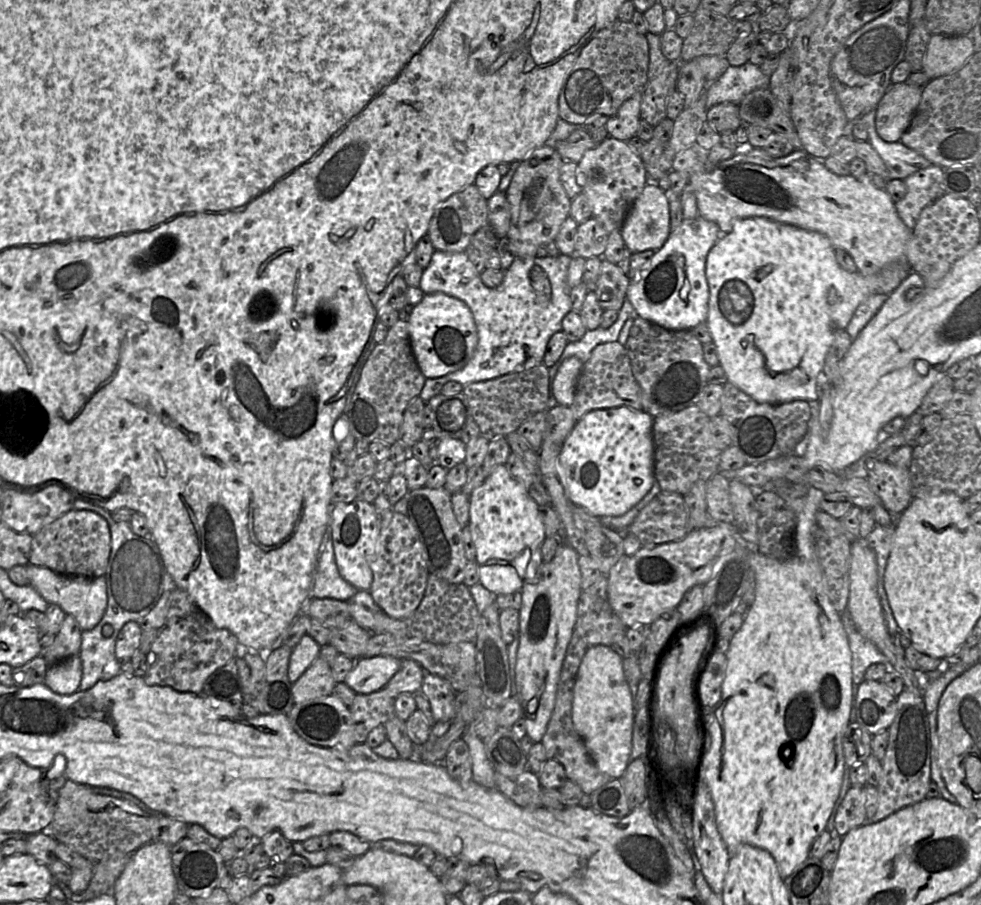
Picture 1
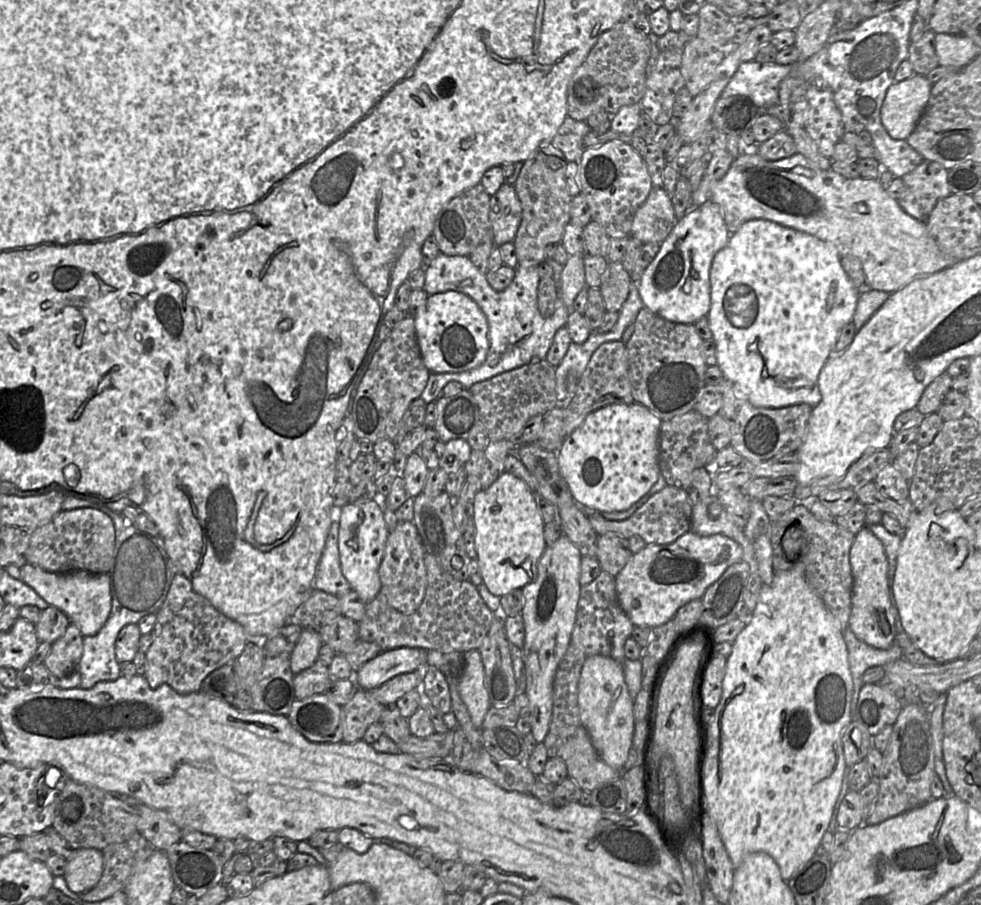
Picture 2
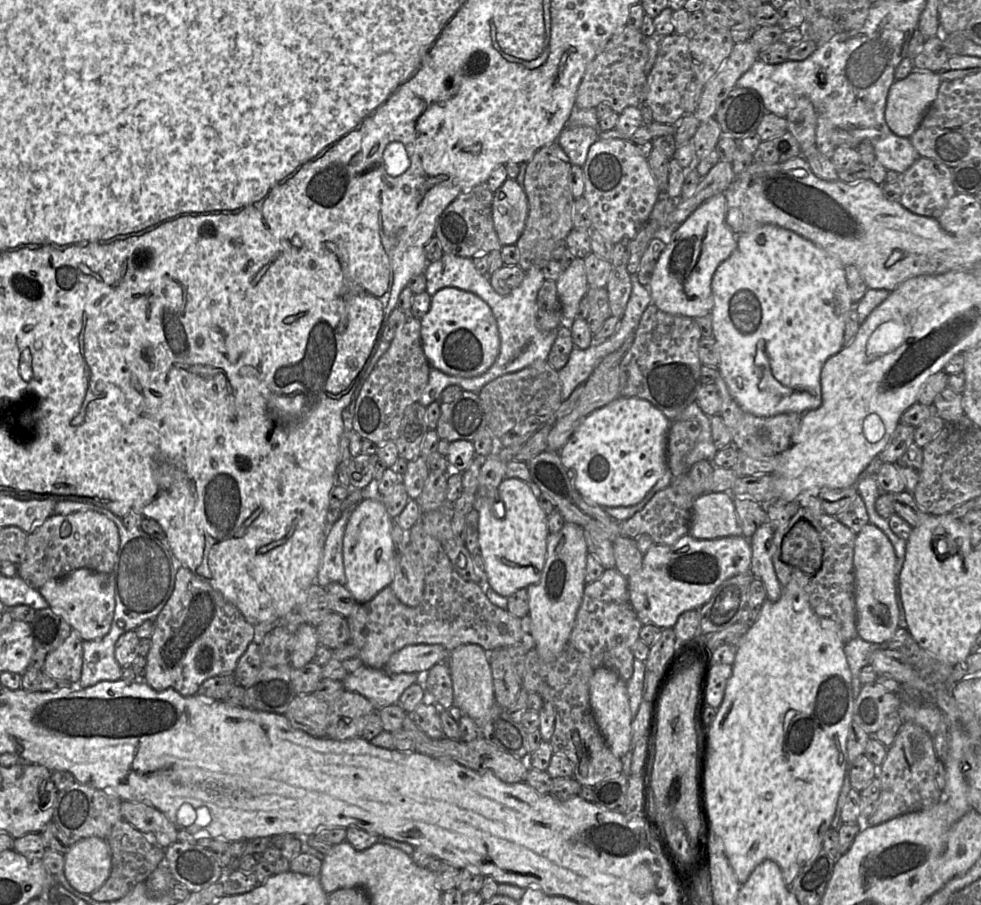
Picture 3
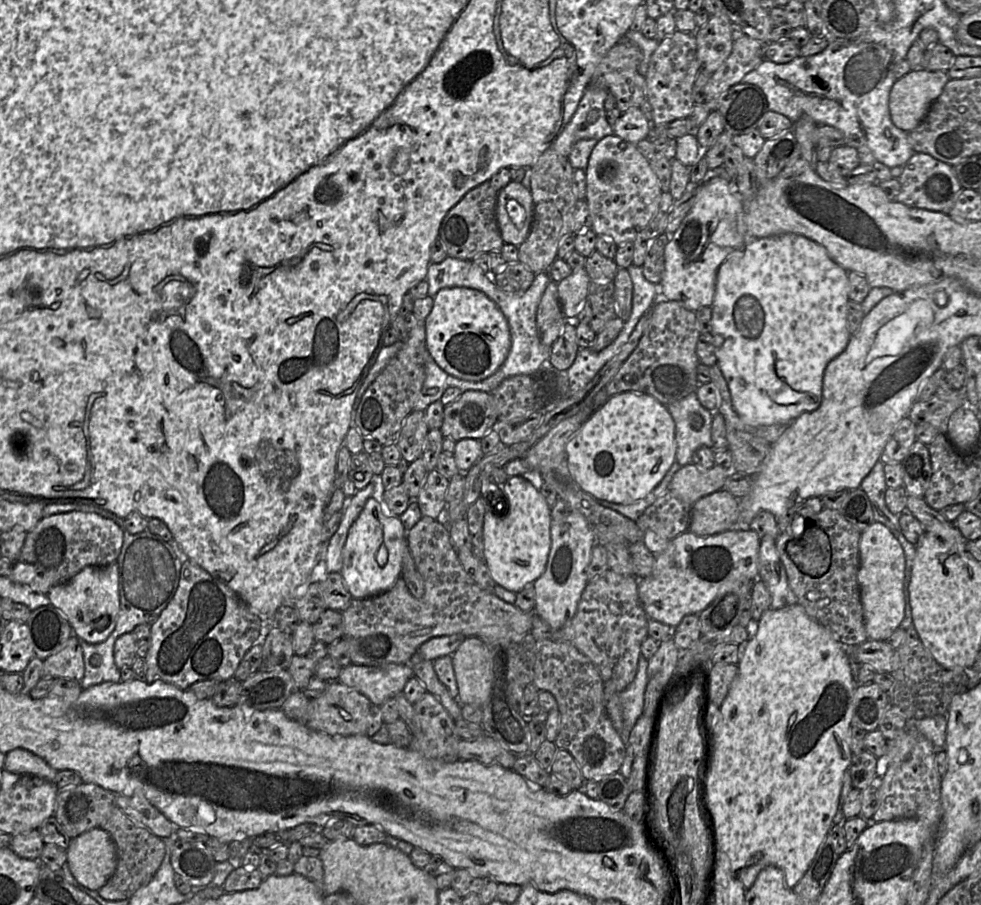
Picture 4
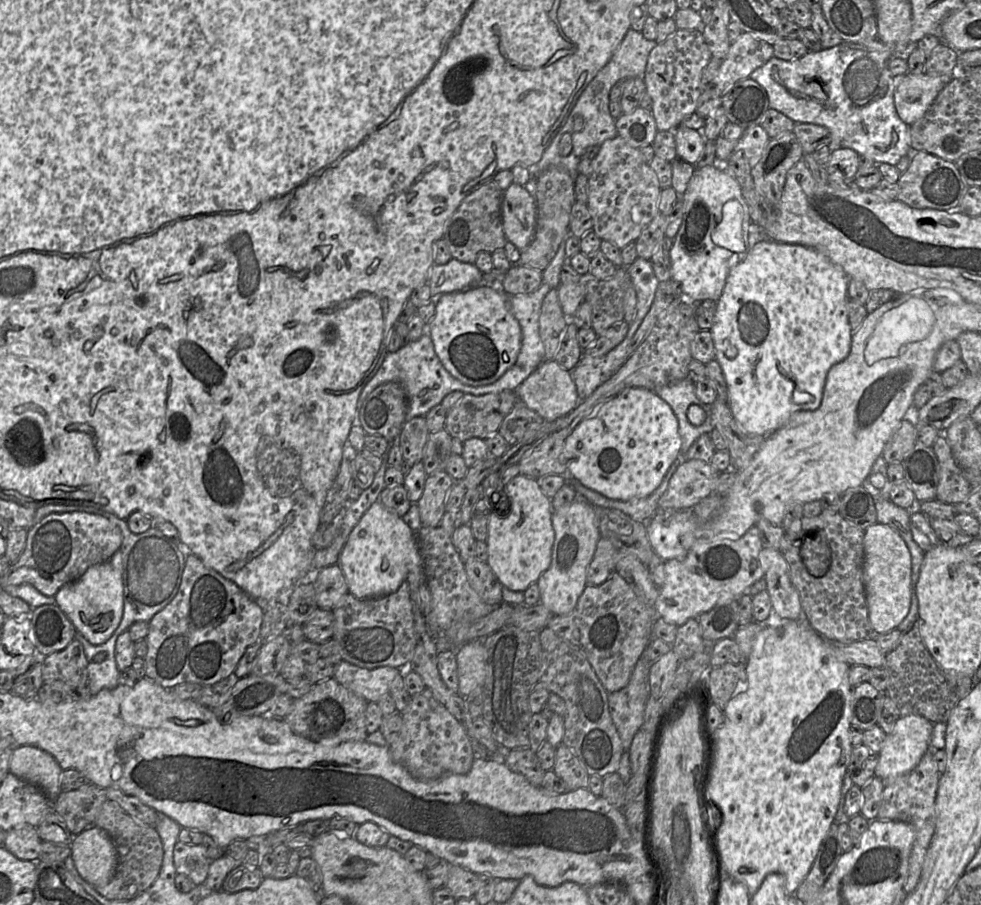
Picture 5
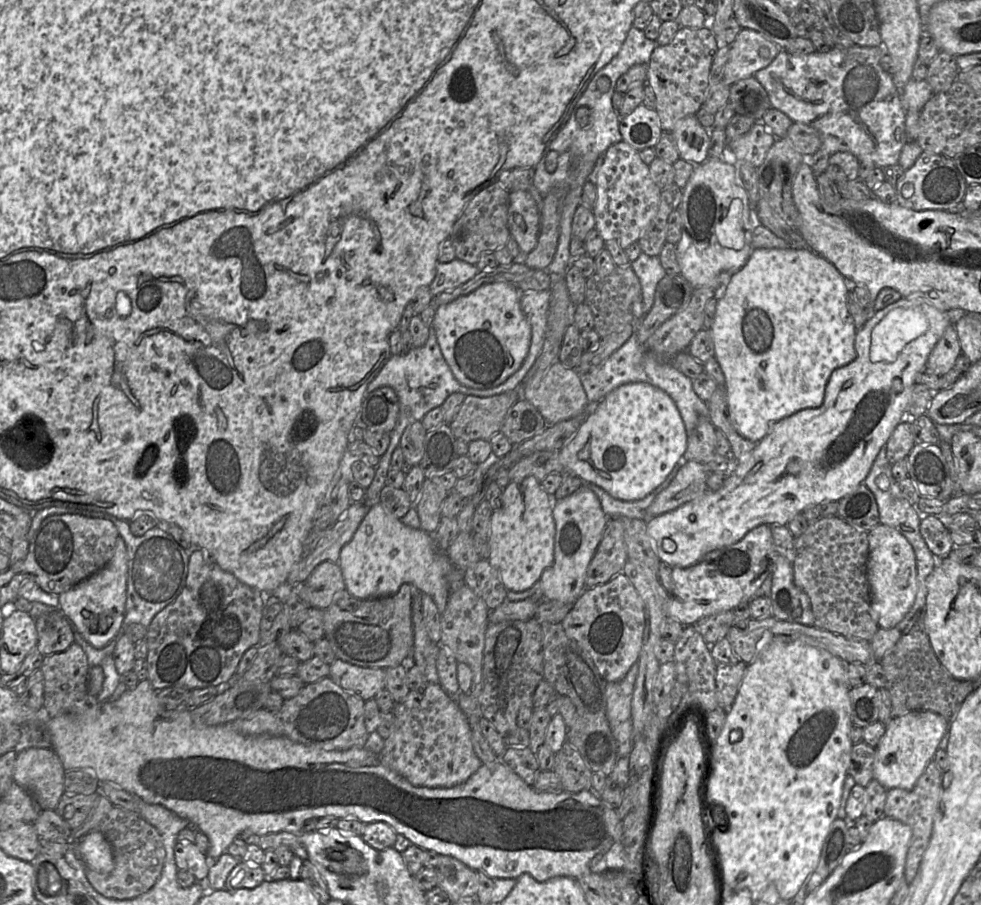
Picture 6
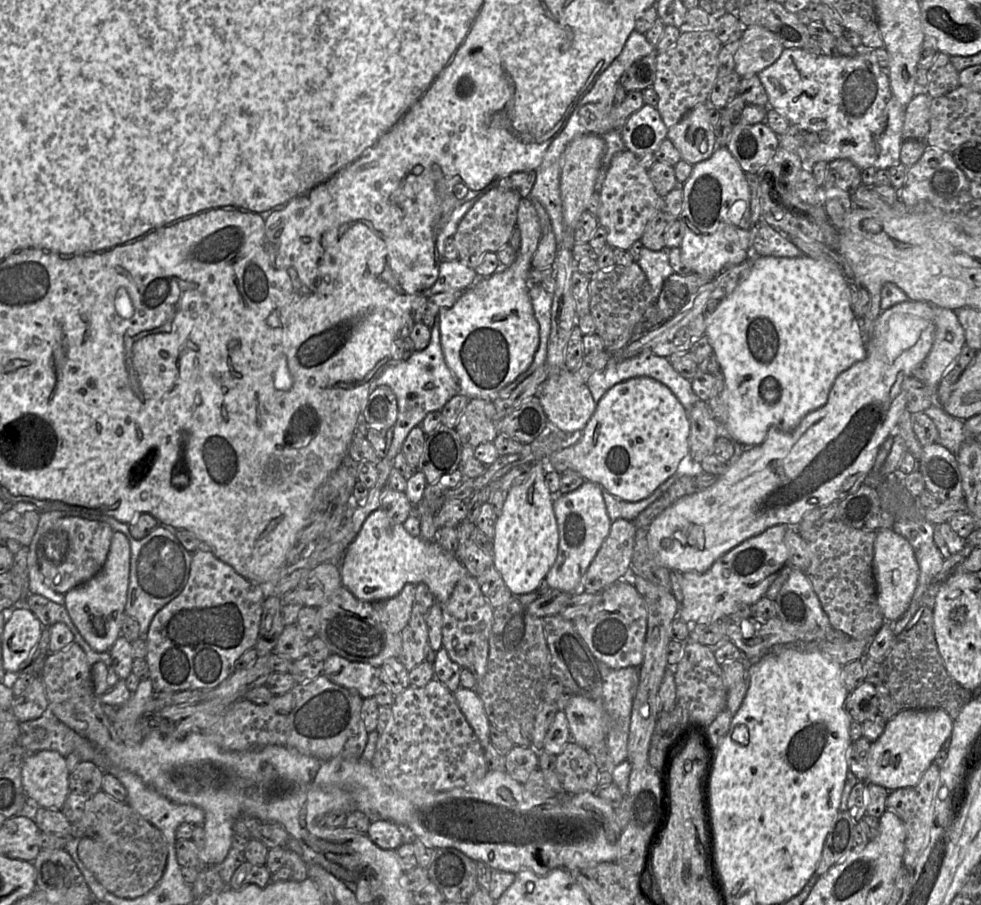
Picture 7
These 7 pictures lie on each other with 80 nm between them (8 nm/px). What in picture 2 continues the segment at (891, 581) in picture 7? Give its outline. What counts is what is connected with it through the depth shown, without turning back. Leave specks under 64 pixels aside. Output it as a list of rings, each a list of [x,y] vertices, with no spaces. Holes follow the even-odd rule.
[[[864,526],[857,534],[850,550],[853,576],[849,628],[857,638],[878,649],[888,649],[897,633],[888,588],[888,559],[882,542]]]

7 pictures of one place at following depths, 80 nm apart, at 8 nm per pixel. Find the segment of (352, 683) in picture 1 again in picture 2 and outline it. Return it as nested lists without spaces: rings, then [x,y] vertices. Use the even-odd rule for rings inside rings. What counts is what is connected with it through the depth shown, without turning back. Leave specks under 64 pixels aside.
[[[400,647],[382,651],[363,664],[354,673],[353,680],[358,689],[369,691],[397,675],[423,670],[426,661],[427,650],[425,649]]]

